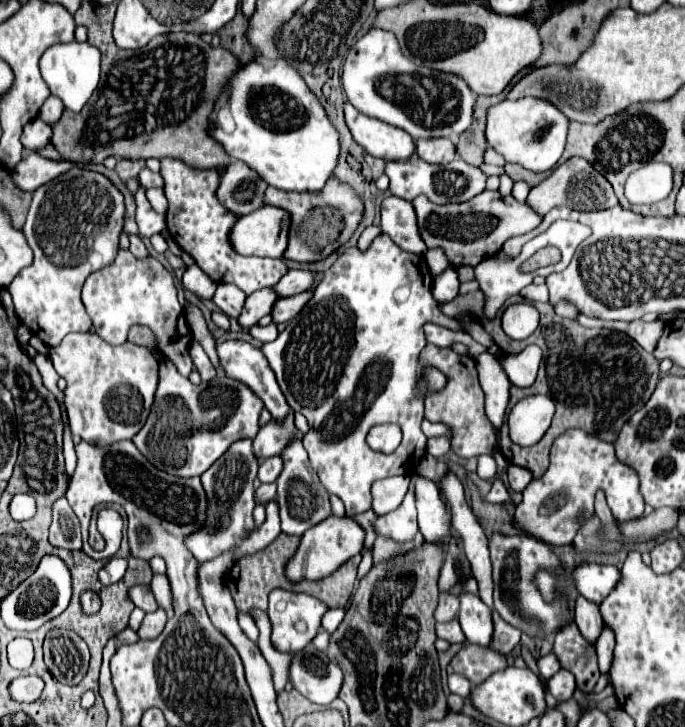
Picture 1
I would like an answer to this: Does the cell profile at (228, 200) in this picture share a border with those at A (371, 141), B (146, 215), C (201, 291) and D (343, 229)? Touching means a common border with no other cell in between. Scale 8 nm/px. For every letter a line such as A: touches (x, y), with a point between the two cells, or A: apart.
A: apart
B: apart
C: apart
D: touches (263, 194)

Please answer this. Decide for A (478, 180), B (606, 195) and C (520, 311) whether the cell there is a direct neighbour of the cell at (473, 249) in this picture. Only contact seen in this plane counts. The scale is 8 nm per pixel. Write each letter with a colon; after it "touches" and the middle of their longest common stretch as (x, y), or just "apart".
A: touches (446, 203)
B: touches (533, 210)
C: apart

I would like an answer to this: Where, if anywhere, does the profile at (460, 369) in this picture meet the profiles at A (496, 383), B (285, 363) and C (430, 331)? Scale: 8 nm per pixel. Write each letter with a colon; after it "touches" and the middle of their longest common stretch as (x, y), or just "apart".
A: touches (484, 395)
B: touches (418, 359)
C: touches (438, 346)

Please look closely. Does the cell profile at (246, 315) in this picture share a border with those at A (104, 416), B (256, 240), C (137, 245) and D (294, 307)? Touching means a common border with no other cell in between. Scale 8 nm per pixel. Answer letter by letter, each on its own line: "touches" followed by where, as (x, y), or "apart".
A: apart
B: apart
C: apart
D: touches (272, 305)

